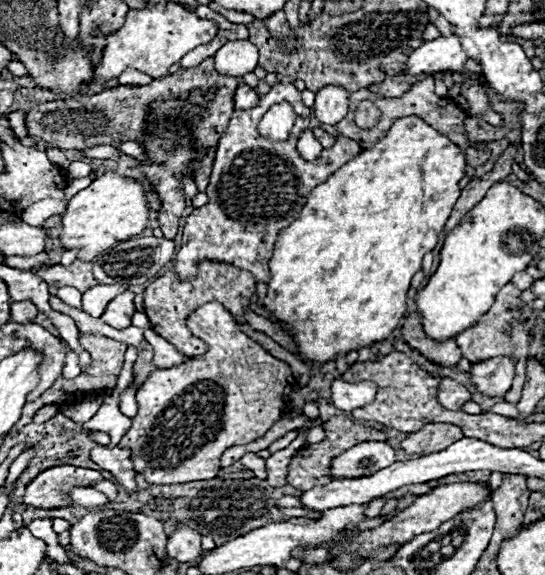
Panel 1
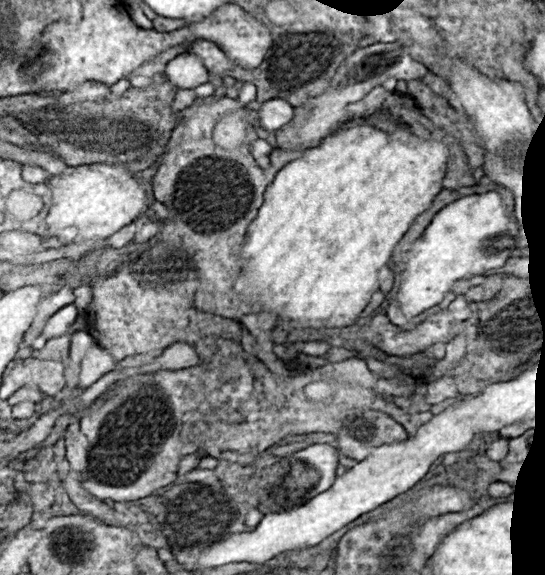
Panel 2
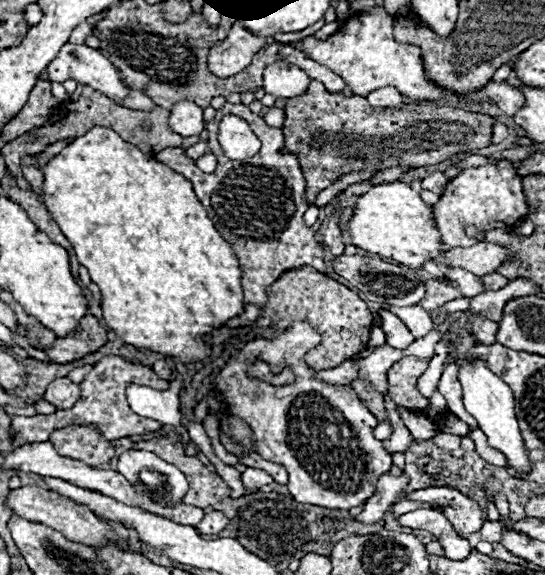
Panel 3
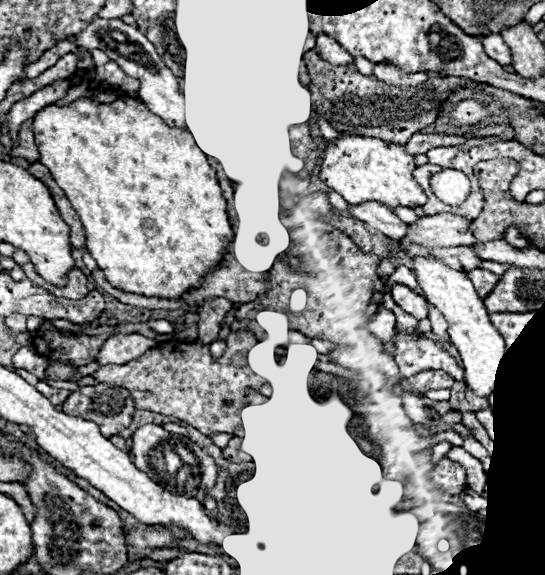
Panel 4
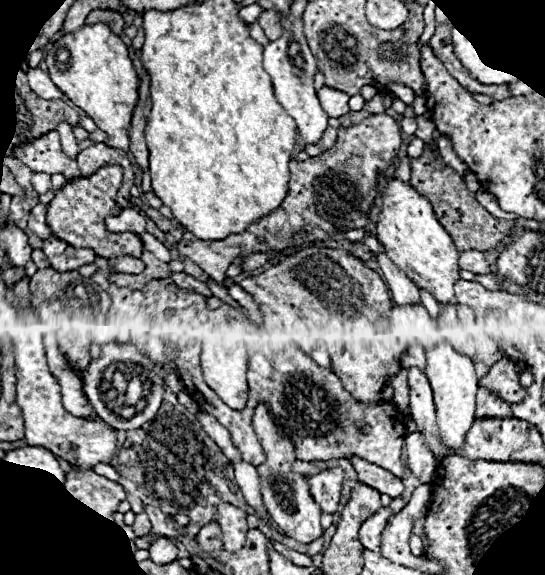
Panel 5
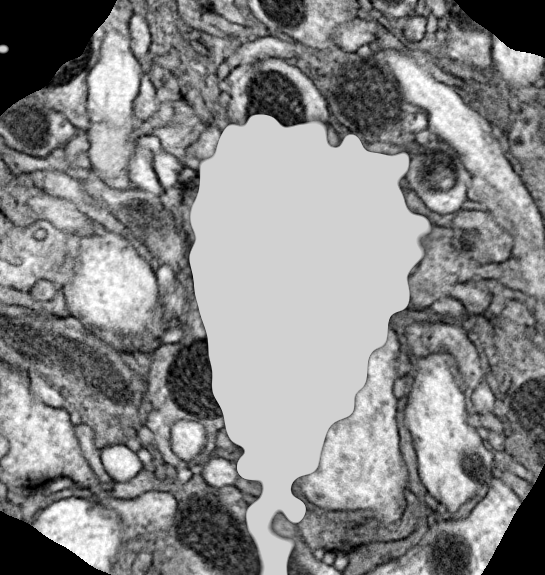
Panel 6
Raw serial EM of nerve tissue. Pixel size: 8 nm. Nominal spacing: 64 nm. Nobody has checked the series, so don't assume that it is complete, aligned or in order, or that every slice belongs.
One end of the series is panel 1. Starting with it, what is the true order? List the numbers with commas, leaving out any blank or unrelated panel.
1, 3, 6, 2, 4, 5

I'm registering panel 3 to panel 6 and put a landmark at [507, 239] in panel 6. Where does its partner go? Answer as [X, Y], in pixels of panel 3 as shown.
[62, 451]

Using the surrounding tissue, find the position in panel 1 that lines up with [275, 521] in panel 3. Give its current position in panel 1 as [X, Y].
[231, 499]

